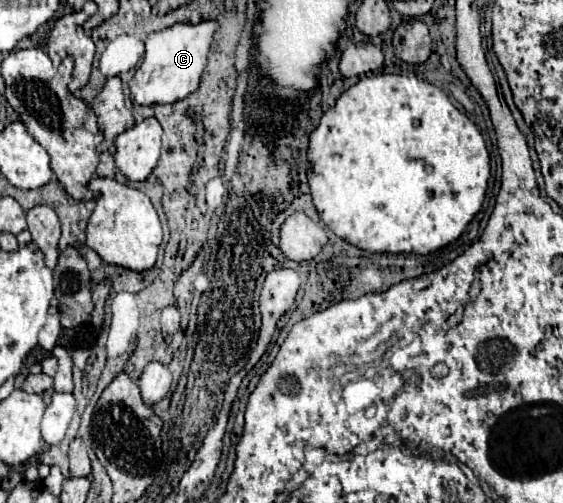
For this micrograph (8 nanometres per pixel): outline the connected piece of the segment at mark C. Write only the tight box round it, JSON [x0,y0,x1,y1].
[130,19,218,105]

